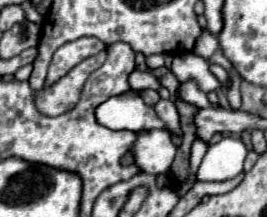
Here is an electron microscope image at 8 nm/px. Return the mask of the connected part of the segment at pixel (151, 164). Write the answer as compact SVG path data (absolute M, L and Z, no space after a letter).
M150 129L136 137L134 145L130 147L130 153L134 155L134 165L138 169L152 175L160 175L170 171L176 147L172 145L168 131Z

